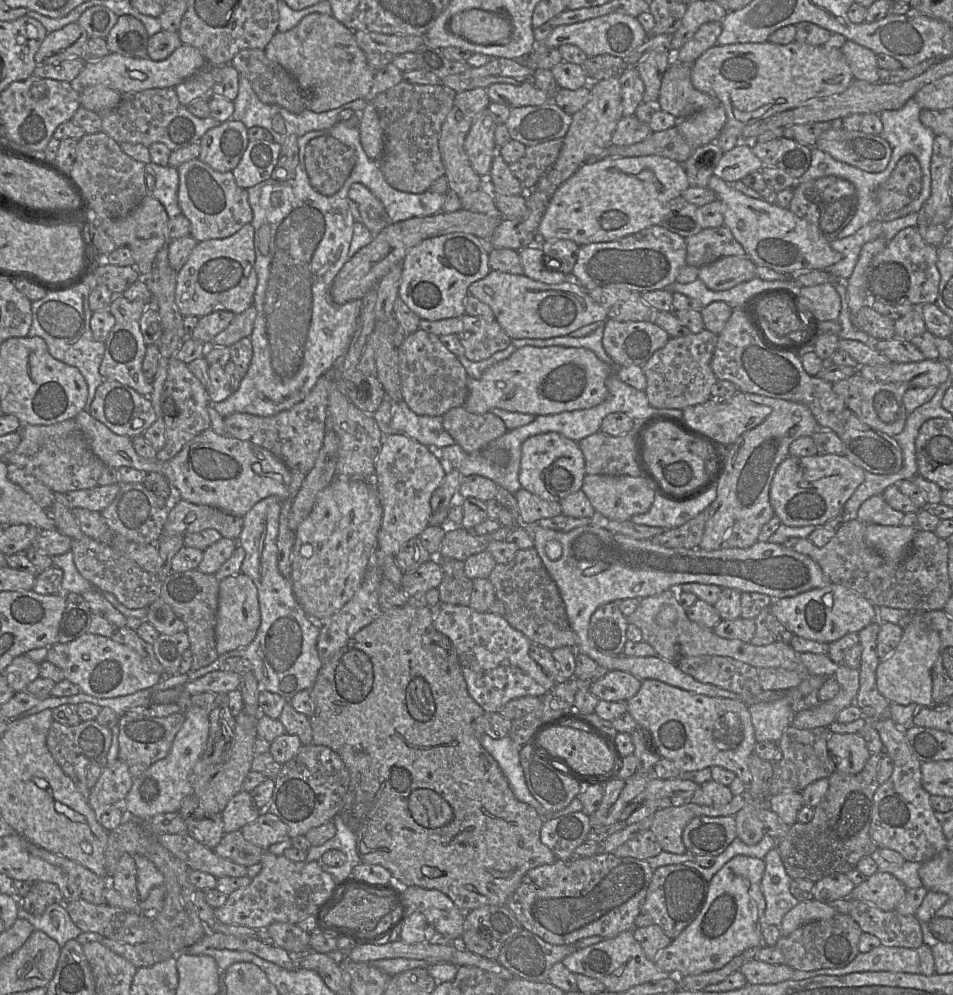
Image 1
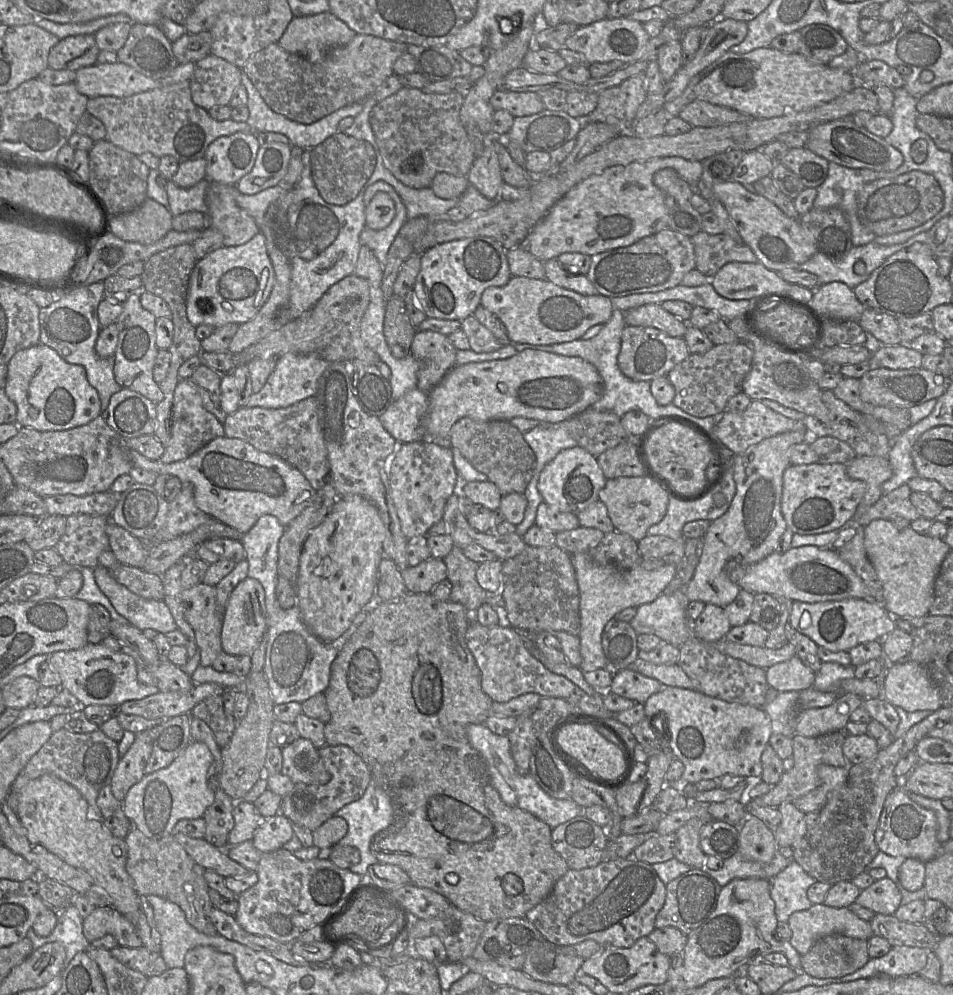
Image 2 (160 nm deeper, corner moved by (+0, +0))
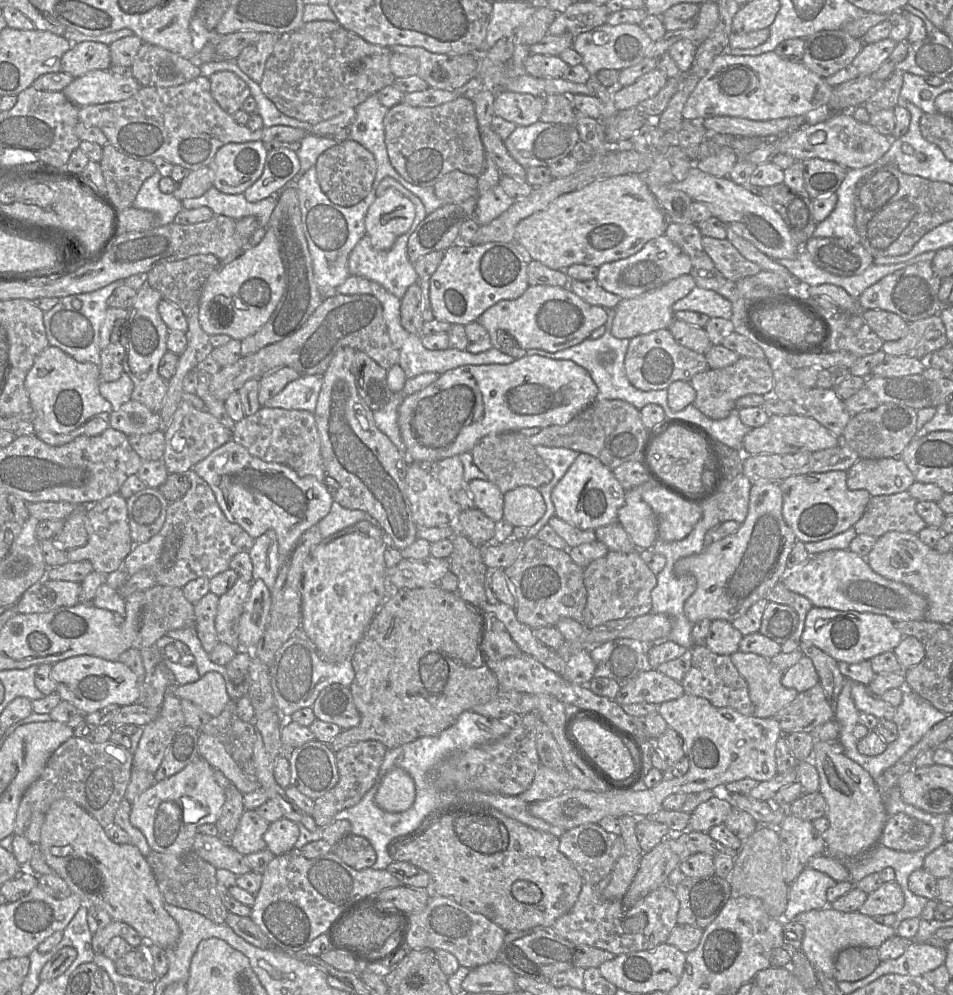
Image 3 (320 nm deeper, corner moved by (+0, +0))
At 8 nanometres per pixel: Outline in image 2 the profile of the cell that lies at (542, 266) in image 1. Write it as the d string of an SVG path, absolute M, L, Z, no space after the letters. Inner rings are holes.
M556 259L544 262L546 280L585 296L598 294L596 288L585 275L564 268Z

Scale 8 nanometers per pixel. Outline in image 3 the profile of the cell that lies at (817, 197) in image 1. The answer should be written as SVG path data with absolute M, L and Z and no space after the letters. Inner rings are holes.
M812 236L802 247L820 269L836 276L860 275L874 263L874 258L859 242L842 238Z

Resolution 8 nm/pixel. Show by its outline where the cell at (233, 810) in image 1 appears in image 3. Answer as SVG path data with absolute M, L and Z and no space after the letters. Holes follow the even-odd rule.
M245 810L230 845L243 855L266 849L263 839L269 822L255 810Z

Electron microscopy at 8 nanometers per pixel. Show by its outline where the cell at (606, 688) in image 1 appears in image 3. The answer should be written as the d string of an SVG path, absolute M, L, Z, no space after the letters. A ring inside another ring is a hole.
M654 669L641 671L635 677L635 688L645 702L656 705L685 694L680 682Z

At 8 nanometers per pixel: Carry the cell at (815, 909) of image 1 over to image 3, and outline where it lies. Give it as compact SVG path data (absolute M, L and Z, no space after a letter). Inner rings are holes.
M832 908L810 910L798 914L794 921L804 926L800 949L815 970L821 970L833 978L837 955L849 947L878 948L884 941L895 935L892 926L877 923L872 917L856 912L840 912Z

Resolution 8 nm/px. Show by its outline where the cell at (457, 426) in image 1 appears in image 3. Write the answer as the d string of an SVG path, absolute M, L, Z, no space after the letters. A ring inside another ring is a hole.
M519 431L494 433L483 437L469 452L474 464L484 473L487 481L496 485L502 494L520 486L538 488L553 477L551 469Z

